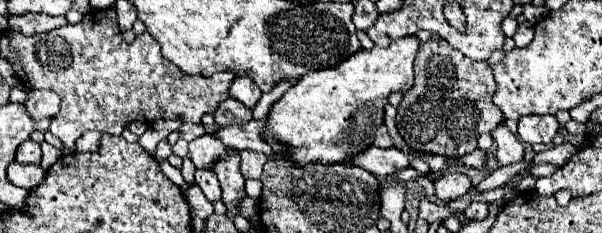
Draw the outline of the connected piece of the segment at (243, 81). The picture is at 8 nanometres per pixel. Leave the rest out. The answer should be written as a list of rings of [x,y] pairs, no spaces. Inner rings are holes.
[[[242,76],[242,78],[236,78],[230,86],[230,96],[240,100],[242,104],[246,104],[248,108],[254,108],[262,96],[260,88],[254,84],[252,78],[248,76]]]

